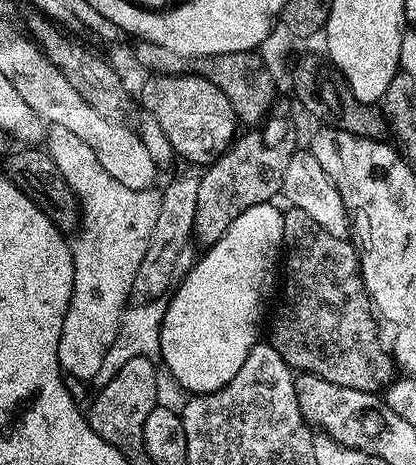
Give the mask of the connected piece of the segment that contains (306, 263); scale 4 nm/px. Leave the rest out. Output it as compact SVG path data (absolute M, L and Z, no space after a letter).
M290 209L285 212L286 220L284 221L284 271L286 267L286 304L282 307L282 316L274 323L274 336L272 342L274 348L280 353L280 357L284 357L284 361L291 369L298 373L307 375L315 375L324 381L332 381L336 385L344 385L348 389L360 389L361 391L381 392L382 386L393 377L396 372L396 364L392 358L391 352L378 340L379 320L376 318L375 312L372 310L372 304L366 294L365 287L362 286L362 268L360 266L360 256L357 246L349 238L341 239L341 234L334 234L326 228L322 228L316 221L312 221L312 217L303 211Z

